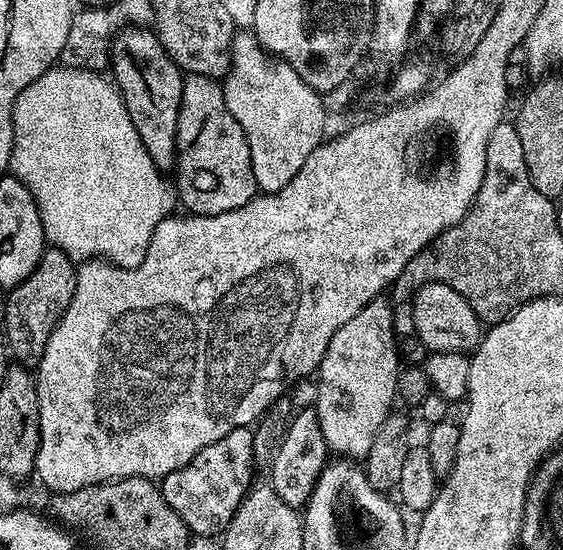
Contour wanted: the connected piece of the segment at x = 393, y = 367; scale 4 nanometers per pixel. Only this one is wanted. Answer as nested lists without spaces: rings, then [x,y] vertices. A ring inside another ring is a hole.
[[[377,298],[371,300],[366,306],[362,306],[362,310],[358,310],[358,314],[354,314],[354,318],[350,318],[350,322],[346,322],[346,326],[342,326],[342,330],[338,330],[338,334],[334,334],[334,338],[330,338],[330,346],[326,346],[326,354],[322,358],[318,369],[320,381],[316,384],[314,407],[318,414],[318,426],[322,432],[322,438],[328,447],[329,453],[335,454],[337,457],[347,458],[353,462],[363,461],[364,456],[370,454],[370,445],[373,444],[378,430],[393,411],[392,404],[394,405],[396,400],[396,379],[400,373],[402,361],[400,361],[399,356],[396,354],[396,332],[392,329],[392,326],[394,326],[393,305],[387,299]]]

